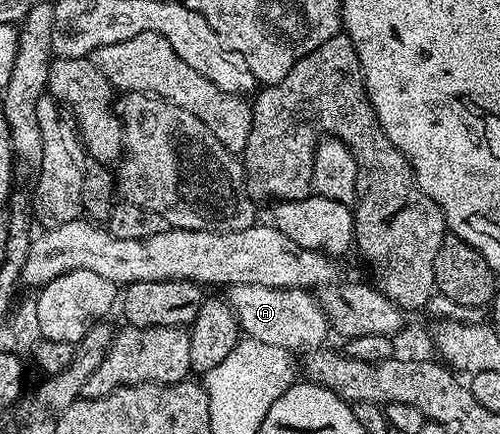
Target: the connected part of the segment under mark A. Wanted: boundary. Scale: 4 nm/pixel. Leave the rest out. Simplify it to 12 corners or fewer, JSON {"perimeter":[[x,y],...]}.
{"perimeter":[[233,285],[246,337],[318,349],[330,322],[310,292]]}

